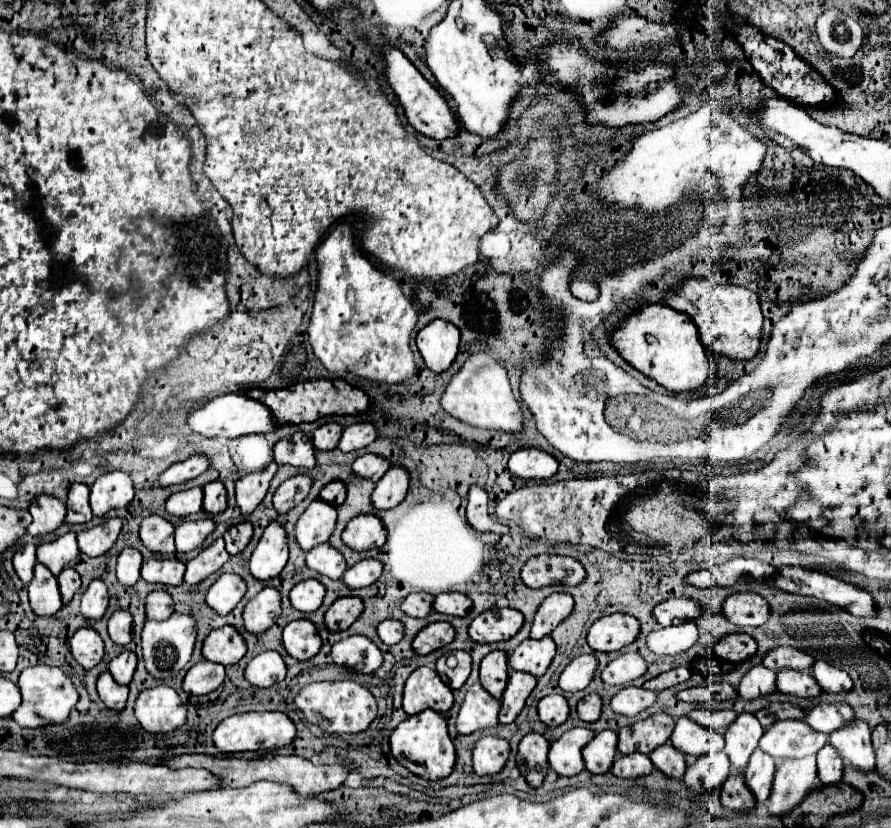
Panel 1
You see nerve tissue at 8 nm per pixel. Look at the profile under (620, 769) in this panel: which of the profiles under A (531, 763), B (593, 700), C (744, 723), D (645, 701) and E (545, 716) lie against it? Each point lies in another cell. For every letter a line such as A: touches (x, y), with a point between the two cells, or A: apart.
A: apart
B: apart
C: apart
D: apart
E: apart

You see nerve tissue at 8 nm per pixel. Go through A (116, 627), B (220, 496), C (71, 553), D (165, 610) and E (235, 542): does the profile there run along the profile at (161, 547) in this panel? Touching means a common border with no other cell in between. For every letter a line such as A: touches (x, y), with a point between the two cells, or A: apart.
A: apart
B: apart
C: apart
D: apart
E: apart

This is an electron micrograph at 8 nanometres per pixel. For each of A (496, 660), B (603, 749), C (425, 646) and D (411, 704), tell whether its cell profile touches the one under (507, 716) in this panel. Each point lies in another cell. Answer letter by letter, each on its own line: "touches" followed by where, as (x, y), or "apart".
A: touches (505, 685)
B: apart
C: apart
D: apart

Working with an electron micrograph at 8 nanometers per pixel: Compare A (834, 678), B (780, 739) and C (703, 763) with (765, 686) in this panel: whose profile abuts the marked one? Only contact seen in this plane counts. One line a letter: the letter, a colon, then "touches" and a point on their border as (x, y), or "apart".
A: apart
B: apart
C: apart

